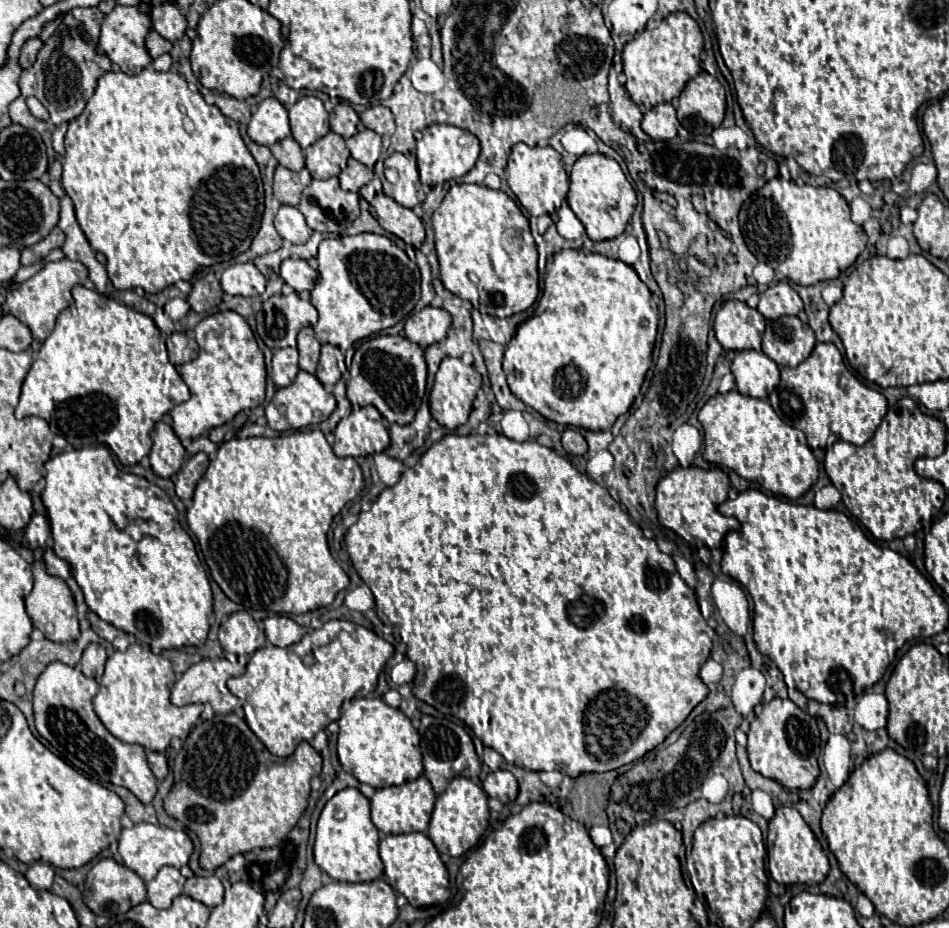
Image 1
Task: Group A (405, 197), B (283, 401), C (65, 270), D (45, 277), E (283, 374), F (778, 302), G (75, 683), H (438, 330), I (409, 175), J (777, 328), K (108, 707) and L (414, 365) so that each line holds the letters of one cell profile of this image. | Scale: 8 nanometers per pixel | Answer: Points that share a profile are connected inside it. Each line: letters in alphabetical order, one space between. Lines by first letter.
A I
B
C D
E
F
G
H
J
K
L

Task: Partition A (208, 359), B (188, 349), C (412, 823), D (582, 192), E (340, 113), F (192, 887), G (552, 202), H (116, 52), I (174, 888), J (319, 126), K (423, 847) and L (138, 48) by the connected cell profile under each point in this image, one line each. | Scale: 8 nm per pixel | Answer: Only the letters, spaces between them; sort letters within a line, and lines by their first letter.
A
B
C
D
E
F
G
H L
I
J
K

